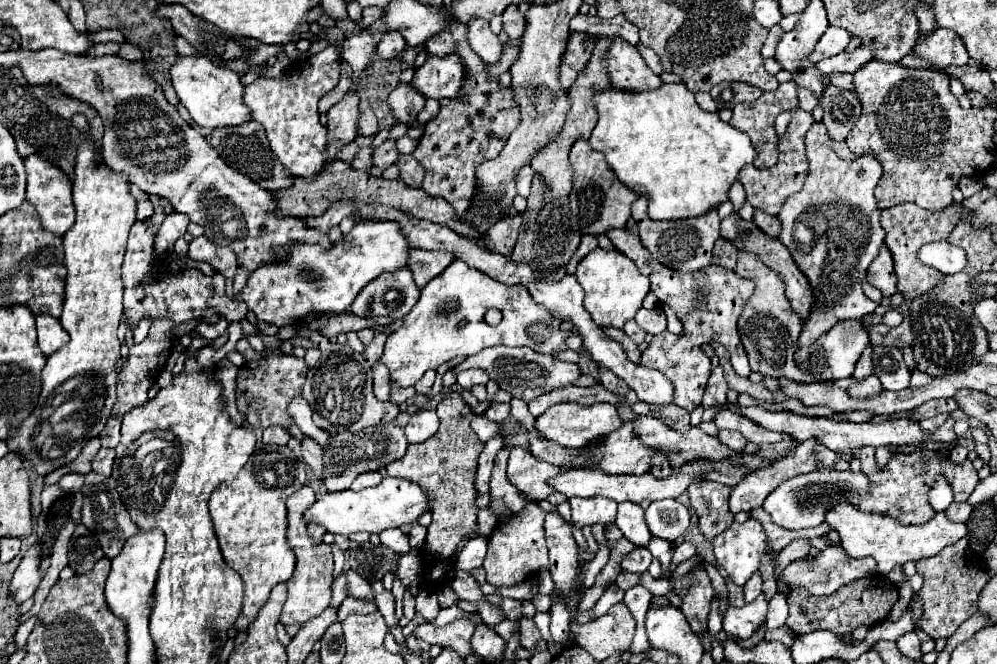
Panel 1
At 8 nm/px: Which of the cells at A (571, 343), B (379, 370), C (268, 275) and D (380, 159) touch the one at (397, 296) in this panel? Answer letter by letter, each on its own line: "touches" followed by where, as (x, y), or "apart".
A: touches (415, 304)
B: apart
C: touches (374, 280)
D: apart

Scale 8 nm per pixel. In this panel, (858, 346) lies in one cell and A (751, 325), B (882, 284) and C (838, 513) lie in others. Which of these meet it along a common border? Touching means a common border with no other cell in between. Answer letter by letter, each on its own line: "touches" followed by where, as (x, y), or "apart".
A: touches (795, 360)
B: apart
C: apart

